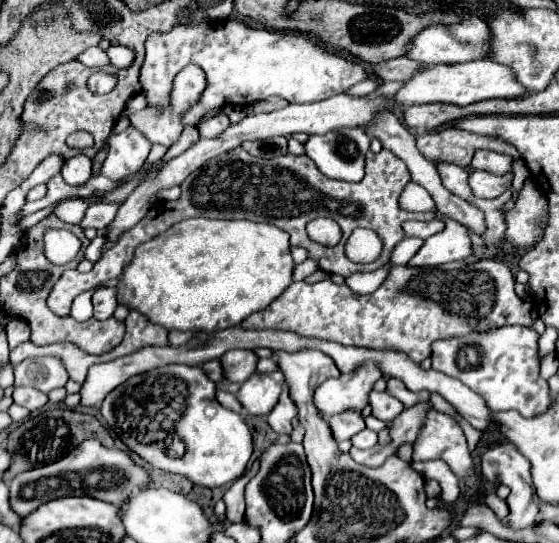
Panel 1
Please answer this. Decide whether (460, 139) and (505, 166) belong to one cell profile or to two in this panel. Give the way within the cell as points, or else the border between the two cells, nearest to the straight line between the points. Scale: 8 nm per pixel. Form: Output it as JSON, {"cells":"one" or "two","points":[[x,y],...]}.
{"cells":"two","points":[[470,168],[474,154],[478,150],[491,150],[494,152],[499,152],[499,154],[507,154],[507,156],[510,156],[513,160]]}

